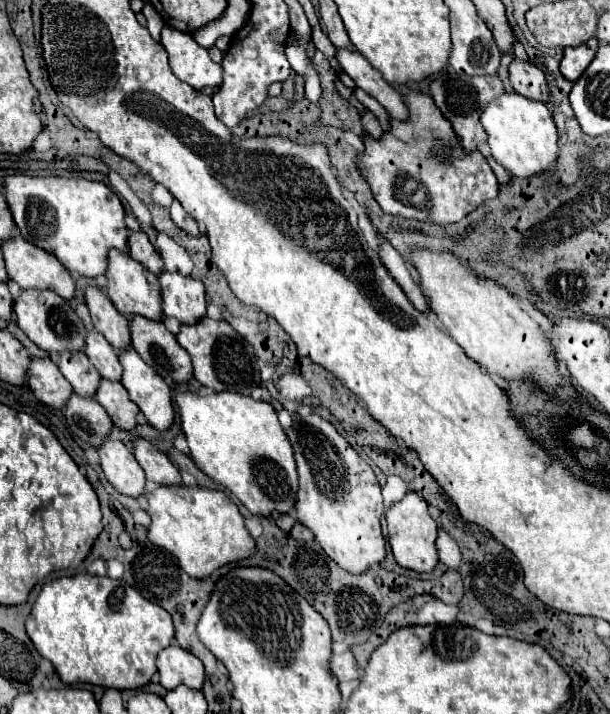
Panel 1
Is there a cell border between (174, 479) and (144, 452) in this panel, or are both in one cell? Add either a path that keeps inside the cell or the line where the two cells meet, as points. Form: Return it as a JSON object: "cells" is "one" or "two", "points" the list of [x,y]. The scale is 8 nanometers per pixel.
{"cells":"one","points":[[160,472]]}

